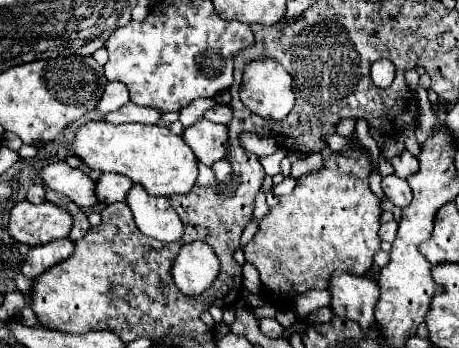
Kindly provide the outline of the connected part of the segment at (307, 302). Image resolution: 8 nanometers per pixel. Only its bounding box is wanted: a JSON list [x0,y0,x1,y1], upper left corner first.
[292,290,330,317]

